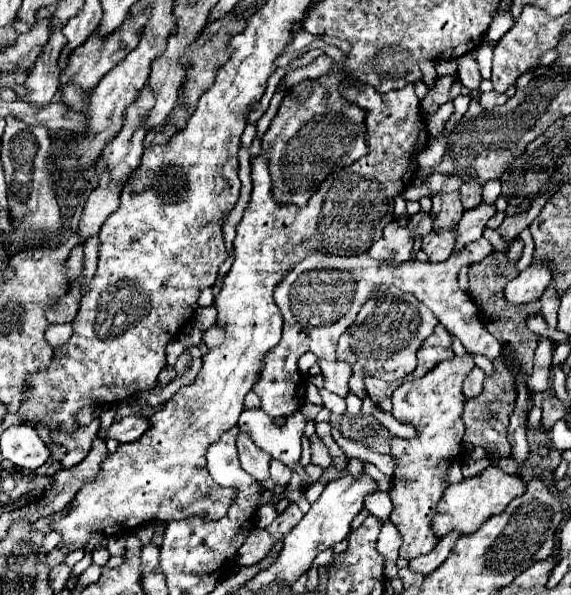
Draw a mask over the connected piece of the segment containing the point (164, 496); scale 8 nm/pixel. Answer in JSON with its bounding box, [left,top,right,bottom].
[51,78,429,548]

